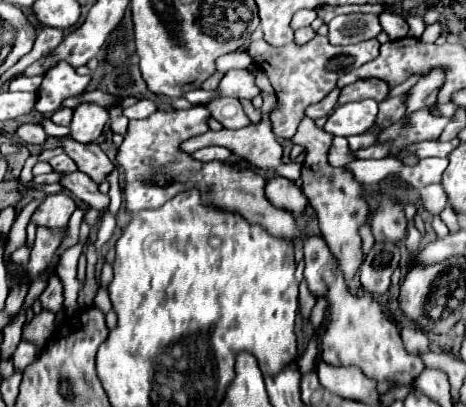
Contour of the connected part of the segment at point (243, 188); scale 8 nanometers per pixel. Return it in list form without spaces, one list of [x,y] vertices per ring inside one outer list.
[[[196,104],[190,110],[162,110],[154,112],[150,118],[130,120],[128,132],[124,136],[122,146],[118,148],[118,166],[124,170],[124,198],[126,212],[134,214],[140,210],[154,210],[168,202],[168,198],[198,188],[202,200],[220,210],[240,212],[248,222],[264,226],[270,234],[290,240],[292,236],[300,236],[296,230],[294,218],[288,210],[272,206],[264,196],[264,178],[240,164],[224,164],[224,162],[200,162],[194,160],[188,152],[180,148],[184,140],[200,136],[208,132],[210,112],[206,104]]]

